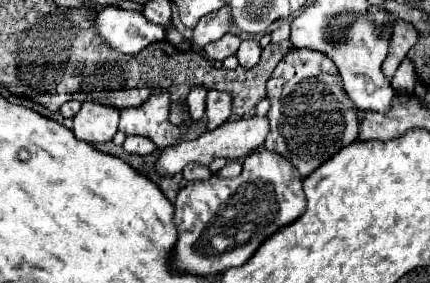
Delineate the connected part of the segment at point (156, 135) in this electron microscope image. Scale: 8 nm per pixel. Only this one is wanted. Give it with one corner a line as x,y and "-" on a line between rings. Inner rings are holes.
161,89
153,91
147,105
121,109
119,131
123,131
125,135
143,135
143,137
149,137
155,145
167,147
175,143
191,125
191,121
181,127
171,125
169,107
171,107
169,95

